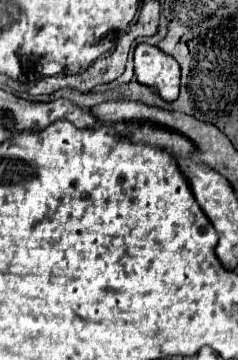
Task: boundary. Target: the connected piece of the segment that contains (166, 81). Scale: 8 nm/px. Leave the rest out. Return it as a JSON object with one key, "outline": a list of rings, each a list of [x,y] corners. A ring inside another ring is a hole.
{"outline":[[[139,43],[135,47],[135,75],[137,81],[149,87],[157,87],[165,101],[175,101],[179,95],[179,63],[155,45]]]}

